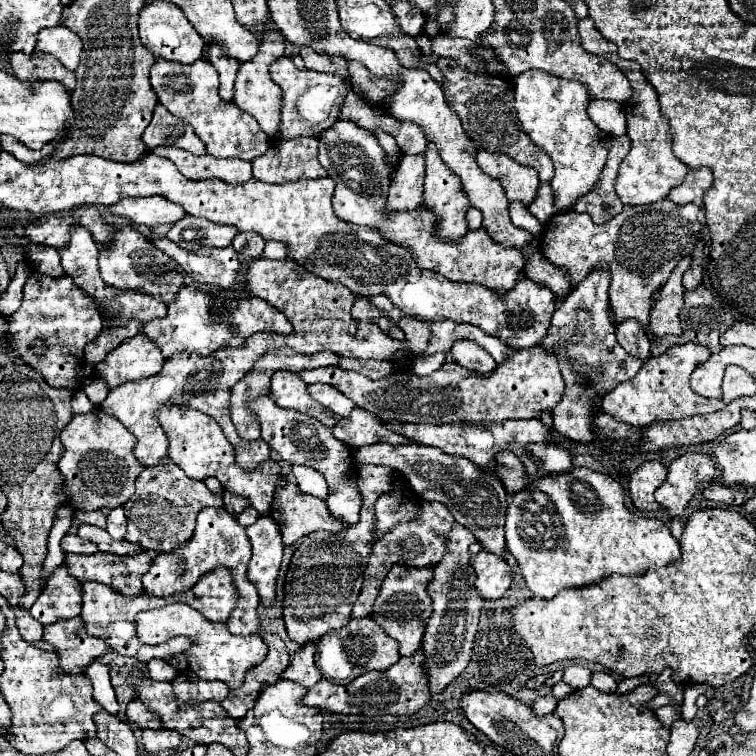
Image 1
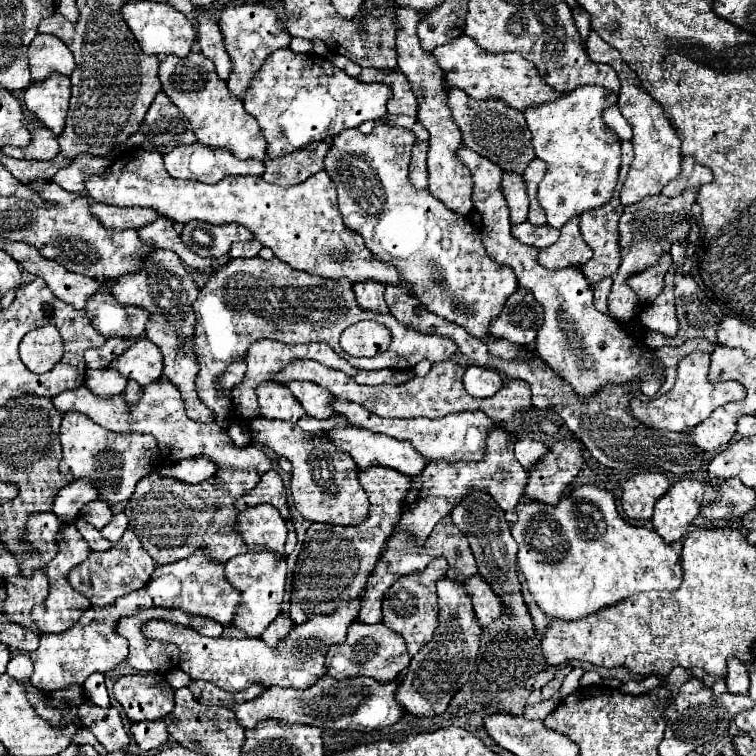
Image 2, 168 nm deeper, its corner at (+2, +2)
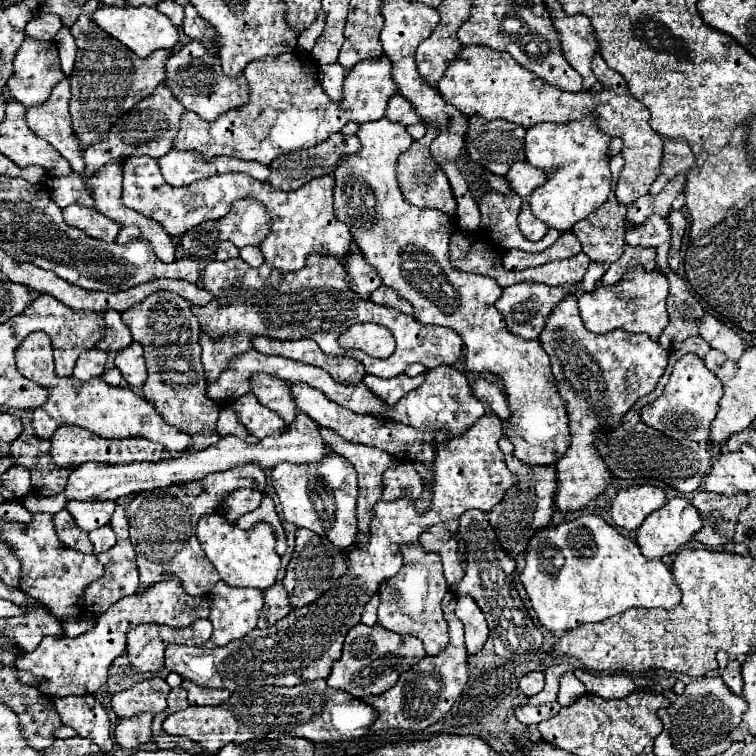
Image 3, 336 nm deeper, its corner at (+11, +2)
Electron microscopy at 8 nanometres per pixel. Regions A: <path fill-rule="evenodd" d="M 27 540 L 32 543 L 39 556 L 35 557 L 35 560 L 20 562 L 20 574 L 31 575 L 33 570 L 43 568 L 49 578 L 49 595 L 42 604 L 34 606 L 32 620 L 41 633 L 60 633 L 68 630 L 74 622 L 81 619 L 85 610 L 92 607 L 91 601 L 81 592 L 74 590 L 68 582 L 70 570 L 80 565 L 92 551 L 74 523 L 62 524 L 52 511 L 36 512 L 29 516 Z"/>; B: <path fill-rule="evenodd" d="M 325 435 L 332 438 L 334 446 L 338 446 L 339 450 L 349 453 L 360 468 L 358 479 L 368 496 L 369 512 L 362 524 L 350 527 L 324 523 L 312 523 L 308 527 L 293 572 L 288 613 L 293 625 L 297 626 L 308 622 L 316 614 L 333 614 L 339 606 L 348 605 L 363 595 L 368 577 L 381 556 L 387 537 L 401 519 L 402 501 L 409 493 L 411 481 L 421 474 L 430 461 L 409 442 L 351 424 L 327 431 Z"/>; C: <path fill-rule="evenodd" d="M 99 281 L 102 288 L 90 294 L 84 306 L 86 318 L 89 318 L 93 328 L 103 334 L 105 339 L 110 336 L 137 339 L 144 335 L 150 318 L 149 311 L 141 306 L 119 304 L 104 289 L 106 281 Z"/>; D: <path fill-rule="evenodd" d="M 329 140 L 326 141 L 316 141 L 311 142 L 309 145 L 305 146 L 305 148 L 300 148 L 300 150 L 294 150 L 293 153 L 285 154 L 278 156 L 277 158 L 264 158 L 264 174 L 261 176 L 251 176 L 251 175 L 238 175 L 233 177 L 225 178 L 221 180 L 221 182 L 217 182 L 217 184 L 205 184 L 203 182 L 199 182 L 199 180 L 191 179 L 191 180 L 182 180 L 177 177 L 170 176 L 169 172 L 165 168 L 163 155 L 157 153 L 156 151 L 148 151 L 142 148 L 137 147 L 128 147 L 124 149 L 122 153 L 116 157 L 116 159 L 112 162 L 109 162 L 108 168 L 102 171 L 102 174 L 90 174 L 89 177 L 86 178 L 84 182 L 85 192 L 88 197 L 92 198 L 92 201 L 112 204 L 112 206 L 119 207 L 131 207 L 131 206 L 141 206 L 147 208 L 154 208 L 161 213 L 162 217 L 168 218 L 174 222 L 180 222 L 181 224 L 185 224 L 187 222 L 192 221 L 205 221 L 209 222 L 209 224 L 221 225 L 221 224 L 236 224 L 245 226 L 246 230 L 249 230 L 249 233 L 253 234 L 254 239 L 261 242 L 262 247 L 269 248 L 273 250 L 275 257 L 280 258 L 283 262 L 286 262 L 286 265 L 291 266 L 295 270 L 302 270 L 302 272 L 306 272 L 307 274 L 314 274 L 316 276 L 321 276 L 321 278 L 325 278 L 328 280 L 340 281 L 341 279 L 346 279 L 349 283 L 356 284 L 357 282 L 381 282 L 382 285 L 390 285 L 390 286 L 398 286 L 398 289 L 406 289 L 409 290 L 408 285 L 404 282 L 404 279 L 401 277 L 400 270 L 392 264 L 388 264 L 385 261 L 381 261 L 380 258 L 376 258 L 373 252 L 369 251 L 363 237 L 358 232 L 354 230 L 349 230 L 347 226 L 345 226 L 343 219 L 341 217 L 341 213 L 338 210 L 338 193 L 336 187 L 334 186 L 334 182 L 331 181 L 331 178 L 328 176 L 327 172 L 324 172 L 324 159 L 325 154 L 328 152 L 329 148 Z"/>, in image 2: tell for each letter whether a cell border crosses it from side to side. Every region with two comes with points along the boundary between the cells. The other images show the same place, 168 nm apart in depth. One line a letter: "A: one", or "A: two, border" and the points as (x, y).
A: two, border (62, 524), (58, 535), (57, 552), (46, 564), (46, 568)
B: two, border (360, 470), (371, 465), (383, 465), (397, 469), (411, 479)
C: one
D: two, border (323, 171), (317, 171), (303, 181), (288, 185), (269, 182), (260, 177)

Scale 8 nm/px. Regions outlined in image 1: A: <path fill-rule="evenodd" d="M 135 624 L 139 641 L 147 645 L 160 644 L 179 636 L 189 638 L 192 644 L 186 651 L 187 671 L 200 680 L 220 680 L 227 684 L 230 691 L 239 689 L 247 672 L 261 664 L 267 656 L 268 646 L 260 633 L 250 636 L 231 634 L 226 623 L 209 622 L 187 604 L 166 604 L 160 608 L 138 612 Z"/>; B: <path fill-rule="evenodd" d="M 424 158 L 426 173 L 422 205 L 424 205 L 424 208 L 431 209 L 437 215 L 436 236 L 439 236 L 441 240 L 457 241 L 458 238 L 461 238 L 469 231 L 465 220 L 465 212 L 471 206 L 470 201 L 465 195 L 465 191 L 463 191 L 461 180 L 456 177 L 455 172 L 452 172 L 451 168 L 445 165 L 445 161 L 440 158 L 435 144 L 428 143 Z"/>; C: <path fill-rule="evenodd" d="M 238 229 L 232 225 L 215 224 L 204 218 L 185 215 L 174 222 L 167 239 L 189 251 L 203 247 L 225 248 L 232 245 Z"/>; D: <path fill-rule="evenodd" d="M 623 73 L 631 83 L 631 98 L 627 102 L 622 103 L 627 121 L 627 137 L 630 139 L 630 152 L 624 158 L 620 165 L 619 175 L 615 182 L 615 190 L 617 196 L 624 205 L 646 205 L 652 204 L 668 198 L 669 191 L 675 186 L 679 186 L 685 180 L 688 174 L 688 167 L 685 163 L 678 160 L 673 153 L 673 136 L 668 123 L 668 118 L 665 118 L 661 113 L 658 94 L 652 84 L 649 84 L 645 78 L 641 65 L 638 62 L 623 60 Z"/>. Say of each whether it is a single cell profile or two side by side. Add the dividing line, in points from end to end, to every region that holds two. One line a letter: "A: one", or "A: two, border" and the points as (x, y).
A: one
B: one
C: one
D: one

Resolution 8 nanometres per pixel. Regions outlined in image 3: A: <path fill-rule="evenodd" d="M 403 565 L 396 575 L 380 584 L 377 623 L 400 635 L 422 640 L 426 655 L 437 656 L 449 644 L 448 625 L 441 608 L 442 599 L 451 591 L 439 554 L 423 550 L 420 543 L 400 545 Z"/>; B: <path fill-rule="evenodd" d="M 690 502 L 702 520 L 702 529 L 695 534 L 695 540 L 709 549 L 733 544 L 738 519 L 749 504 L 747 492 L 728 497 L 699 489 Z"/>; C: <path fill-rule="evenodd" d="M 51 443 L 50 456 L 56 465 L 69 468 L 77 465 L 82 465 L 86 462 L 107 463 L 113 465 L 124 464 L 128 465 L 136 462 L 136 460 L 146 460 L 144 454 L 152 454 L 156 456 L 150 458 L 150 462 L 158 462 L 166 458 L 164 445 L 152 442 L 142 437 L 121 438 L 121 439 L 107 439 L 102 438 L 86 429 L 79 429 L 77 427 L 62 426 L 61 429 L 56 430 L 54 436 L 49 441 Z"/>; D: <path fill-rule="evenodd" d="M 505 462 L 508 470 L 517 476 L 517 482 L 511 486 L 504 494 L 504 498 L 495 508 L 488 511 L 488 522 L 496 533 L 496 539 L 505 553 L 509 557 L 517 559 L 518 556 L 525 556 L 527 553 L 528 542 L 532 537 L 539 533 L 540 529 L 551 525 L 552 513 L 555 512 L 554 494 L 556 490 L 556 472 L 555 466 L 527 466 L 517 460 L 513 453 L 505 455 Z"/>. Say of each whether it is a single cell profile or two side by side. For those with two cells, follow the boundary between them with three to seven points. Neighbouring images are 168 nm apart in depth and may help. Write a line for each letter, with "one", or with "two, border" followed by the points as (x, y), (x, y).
A: one
B: one
C: one
D: one

